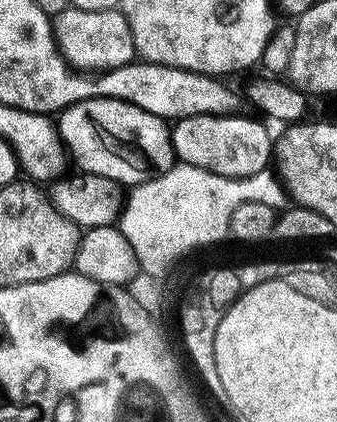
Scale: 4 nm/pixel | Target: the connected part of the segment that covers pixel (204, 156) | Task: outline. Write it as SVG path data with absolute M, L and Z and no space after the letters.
M191 115L172 126L173 152L178 162L194 165L224 177L251 177L270 168L274 138L269 129L251 117Z

